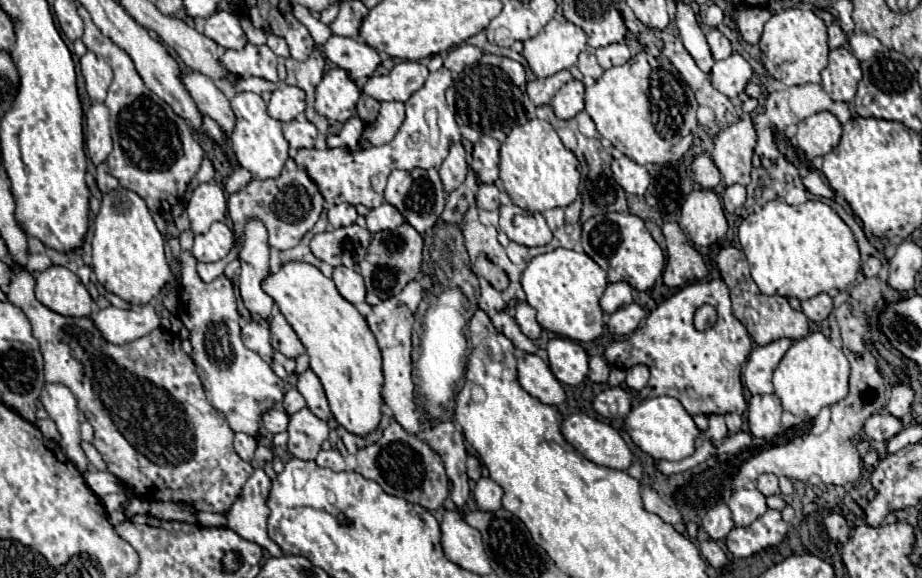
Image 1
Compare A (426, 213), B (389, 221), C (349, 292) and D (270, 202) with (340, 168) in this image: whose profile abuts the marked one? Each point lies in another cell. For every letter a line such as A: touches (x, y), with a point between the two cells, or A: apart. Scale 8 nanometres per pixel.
A: touches (403, 169)
B: touches (378, 206)
C: apart
D: touches (315, 181)

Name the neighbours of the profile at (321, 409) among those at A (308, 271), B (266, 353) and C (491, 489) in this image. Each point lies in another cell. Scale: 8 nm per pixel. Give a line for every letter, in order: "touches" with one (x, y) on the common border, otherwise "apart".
A: touches (323, 390)
B: apart
C: apart

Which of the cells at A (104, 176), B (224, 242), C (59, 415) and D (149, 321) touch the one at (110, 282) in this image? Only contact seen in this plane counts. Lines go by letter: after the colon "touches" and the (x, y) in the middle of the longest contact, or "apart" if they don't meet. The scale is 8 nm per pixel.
A: touches (109, 191)
B: apart
C: apart
D: touches (142, 304)

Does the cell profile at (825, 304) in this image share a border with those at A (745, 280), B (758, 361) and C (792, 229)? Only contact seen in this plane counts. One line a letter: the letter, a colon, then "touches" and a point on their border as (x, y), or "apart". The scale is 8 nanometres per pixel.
A: touches (806, 316)
B: apart
C: touches (815, 295)

